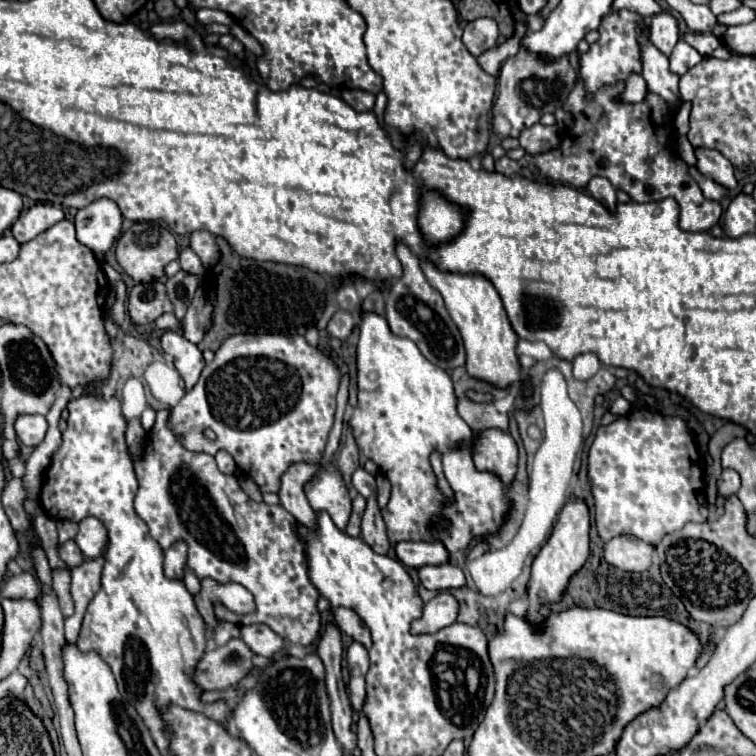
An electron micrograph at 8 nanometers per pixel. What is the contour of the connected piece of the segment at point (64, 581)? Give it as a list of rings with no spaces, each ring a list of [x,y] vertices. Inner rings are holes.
[[[54,570],[52,572],[54,580],[52,580],[52,588],[58,596],[58,602],[60,602],[60,608],[62,608],[62,614],[64,618],[72,616],[74,614],[74,602],[72,602],[72,596],[70,596],[70,572],[66,570]]]

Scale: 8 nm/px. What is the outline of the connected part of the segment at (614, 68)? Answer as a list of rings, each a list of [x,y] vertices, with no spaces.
[[[620,10],[618,14],[610,12],[604,16],[598,32],[600,32],[600,40],[594,42],[590,50],[580,56],[580,74],[590,96],[598,88],[606,84],[614,84],[614,82],[624,82],[632,72],[642,70],[638,40],[636,40],[638,38],[638,14],[628,12],[628,10]]]

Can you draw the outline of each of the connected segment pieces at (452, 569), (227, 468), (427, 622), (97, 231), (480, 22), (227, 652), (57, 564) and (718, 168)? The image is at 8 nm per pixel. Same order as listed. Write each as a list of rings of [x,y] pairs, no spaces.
[[[442,564],[442,566],[426,566],[418,570],[420,582],[428,590],[454,590],[466,586],[466,578],[460,566]]]
[[[218,450],[218,454],[216,454],[216,464],[218,464],[220,472],[224,472],[224,474],[232,474],[234,468],[236,468],[234,458],[232,458],[226,450]]]
[[[442,592],[436,598],[432,598],[426,606],[420,618],[416,618],[410,624],[410,634],[432,634],[438,632],[450,624],[456,622],[458,616],[458,602],[452,594]]]
[[[100,198],[80,208],[76,212],[74,224],[78,242],[90,248],[98,258],[104,258],[120,236],[122,212],[112,200]]]
[[[478,18],[466,24],[462,42],[472,56],[480,56],[498,42],[498,26],[490,18]]]
[[[240,638],[206,652],[192,674],[196,686],[204,690],[224,690],[240,682],[252,668],[252,652]]]
[[[42,513],[34,518],[34,527],[40,544],[46,552],[50,567],[52,569],[61,568],[69,570],[67,565],[58,556],[56,521]]]
[[[696,148],[696,158],[698,158],[696,168],[706,178],[712,178],[716,184],[720,184],[728,190],[738,186],[736,178],[734,178],[734,166],[720,152],[706,150],[706,148]]]

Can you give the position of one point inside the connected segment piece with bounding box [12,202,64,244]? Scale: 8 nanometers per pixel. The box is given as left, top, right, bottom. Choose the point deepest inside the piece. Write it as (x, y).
(41, 216)

